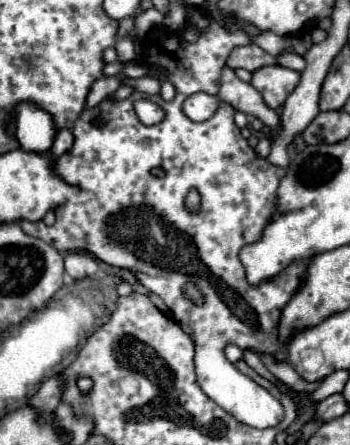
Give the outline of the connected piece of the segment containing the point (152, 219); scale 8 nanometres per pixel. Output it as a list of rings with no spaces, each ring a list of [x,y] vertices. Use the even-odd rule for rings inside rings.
[[[211,22],[207,30],[201,30],[195,44],[153,30],[147,36],[147,62],[153,72],[161,72],[175,84],[177,96],[171,102],[165,102],[161,100],[161,96],[133,92],[127,100],[121,100],[119,104],[99,104],[91,110],[83,110],[73,126],[73,148],[57,160],[57,174],[65,182],[79,186],[79,192],[57,208],[57,220],[51,228],[43,222],[25,220],[19,222],[19,226],[25,234],[45,240],[59,252],[91,252],[93,256],[111,266],[129,268],[131,272],[135,272],[139,282],[169,306],[175,320],[189,326],[189,330],[193,332],[195,372],[201,390],[239,422],[253,428],[271,428],[277,426],[283,418],[281,402],[273,398],[265,388],[251,382],[251,378],[235,370],[234,364],[225,357],[224,348],[227,344],[235,344],[239,348],[253,350],[255,354],[271,354],[277,362],[287,362],[289,340],[279,340],[279,316],[287,302],[293,298],[293,292],[299,290],[307,262],[291,262],[285,270],[281,270],[279,276],[259,286],[251,286],[239,260],[239,250],[245,244],[257,242],[263,234],[263,228],[277,214],[277,188],[279,180],[285,176],[285,168],[273,166],[255,154],[255,150],[247,144],[247,140],[241,136],[241,130],[233,122],[235,108],[231,104],[221,102],[217,112],[205,122],[193,122],[181,112],[183,100],[191,94],[219,92],[219,74],[225,66],[229,52],[249,42],[251,40],[243,30],[229,30],[217,22]],[[139,98],[147,98],[159,104],[167,112],[165,120],[157,126],[143,126],[133,110],[133,102]],[[99,110],[101,118],[105,120],[103,126],[95,126],[95,116],[99,116]],[[153,166],[161,166],[165,170],[165,176],[153,176]],[[191,188],[195,188],[201,196],[201,206],[195,214],[185,208],[185,196]],[[189,280],[199,282],[199,290],[203,290],[203,296],[207,298],[203,306],[195,306],[191,300],[183,298],[183,282]]]

